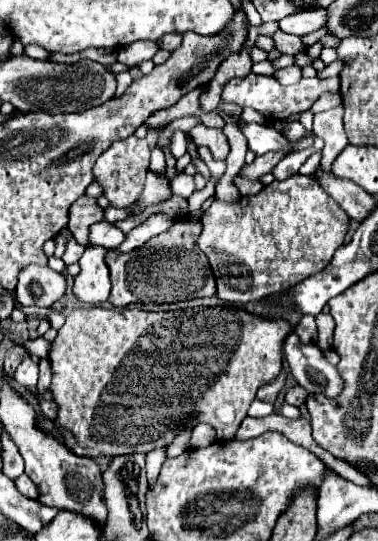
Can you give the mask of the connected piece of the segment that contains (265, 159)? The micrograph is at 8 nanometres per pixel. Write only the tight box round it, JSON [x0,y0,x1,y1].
[240,152,286,180]

